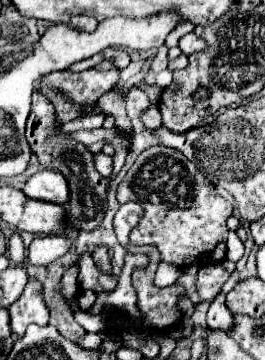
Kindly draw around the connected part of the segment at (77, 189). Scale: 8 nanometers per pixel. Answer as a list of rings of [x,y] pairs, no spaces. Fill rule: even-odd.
[[[39,90],[33,92],[31,114],[27,118],[27,142],[33,154],[37,154],[41,166],[59,170],[67,178],[69,190],[71,190],[67,220],[81,230],[95,230],[103,222],[103,216],[107,210],[107,198],[105,198],[107,182],[95,170],[91,152],[83,144],[73,140],[69,132],[63,132],[61,124],[55,122],[55,106],[47,100],[47,96],[39,94]]]

